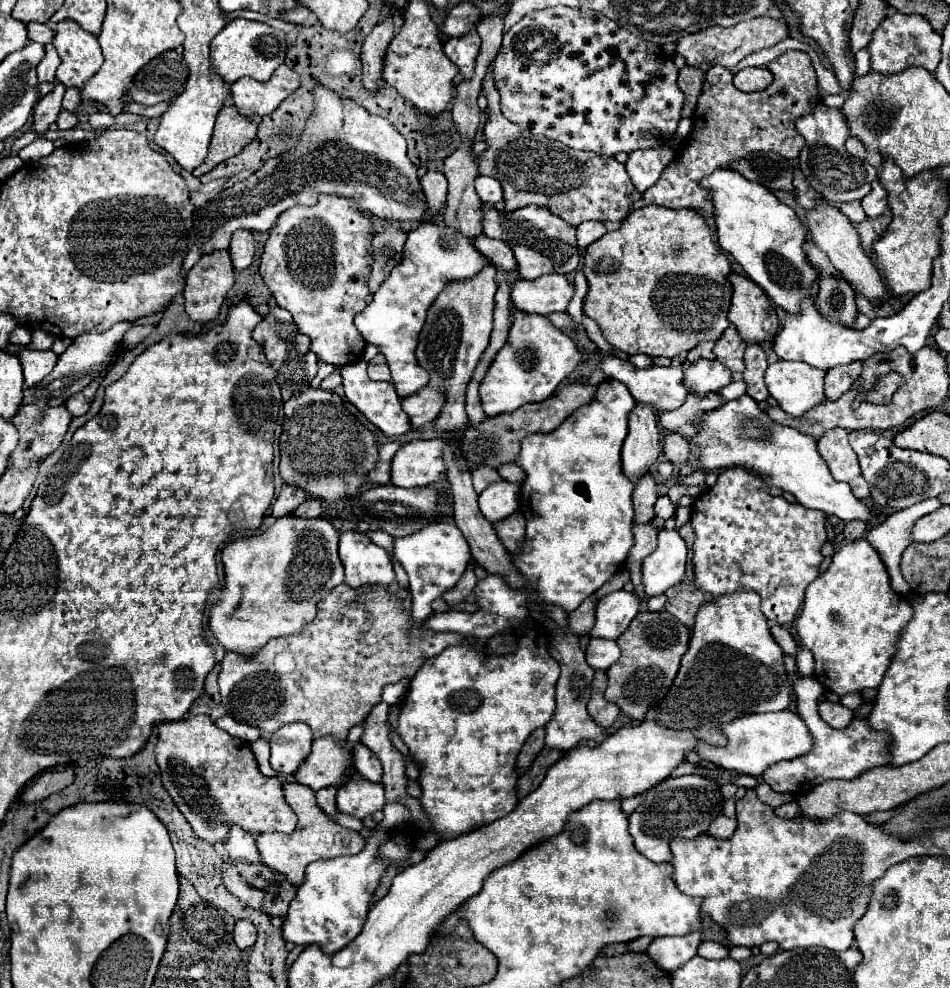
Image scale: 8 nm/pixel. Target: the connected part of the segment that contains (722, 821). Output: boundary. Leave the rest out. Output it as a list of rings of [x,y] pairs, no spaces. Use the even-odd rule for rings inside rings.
[[[716,817],[712,823],[710,823],[710,829],[708,829],[708,835],[710,837],[716,837],[716,839],[728,839],[732,833],[736,831],[736,819],[730,819],[730,817]]]

